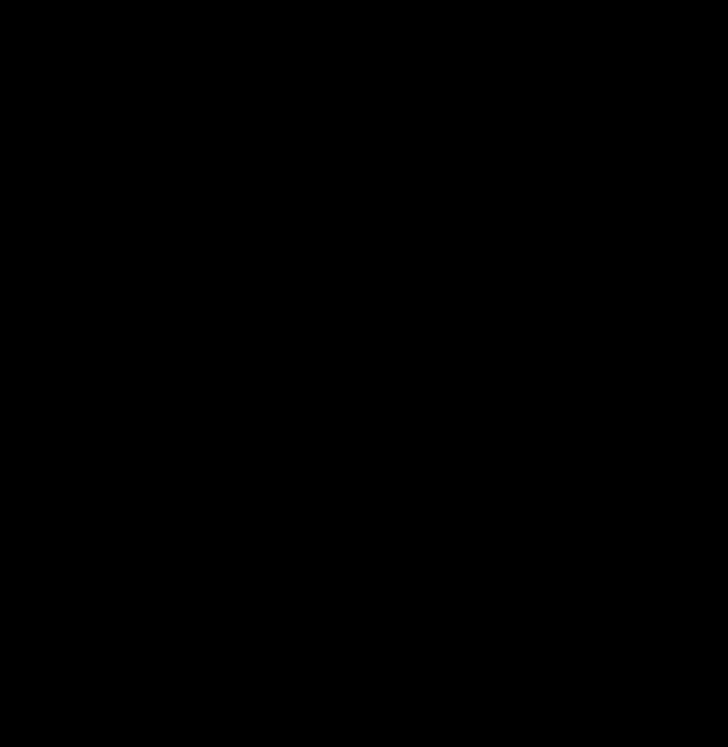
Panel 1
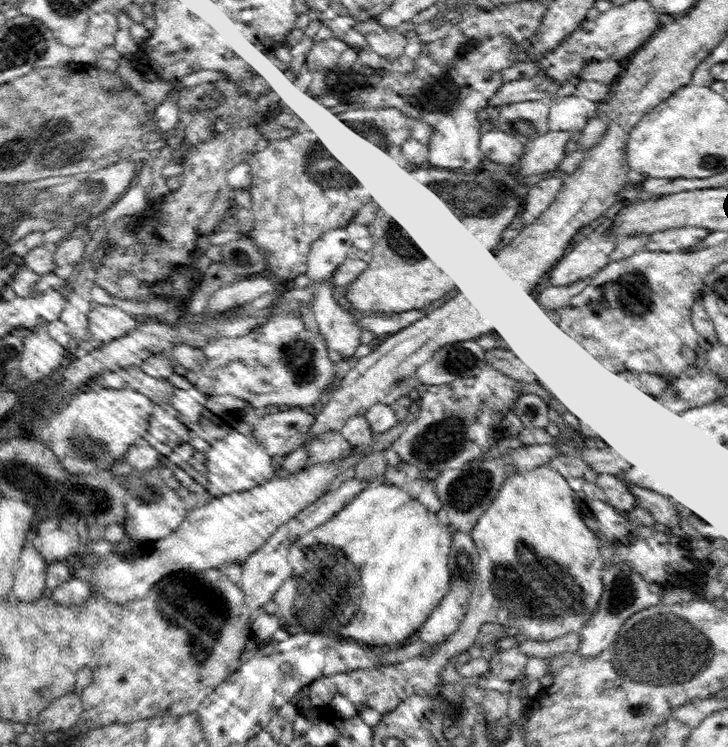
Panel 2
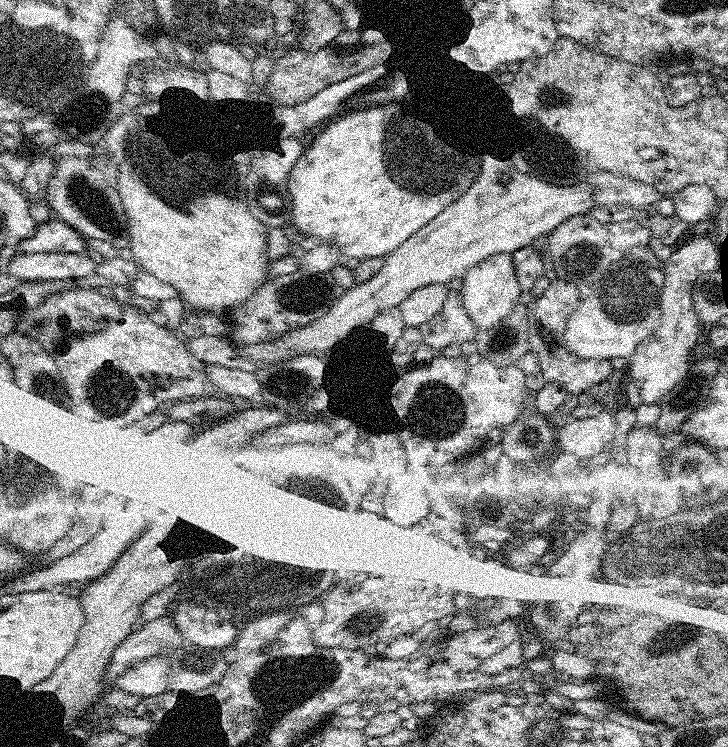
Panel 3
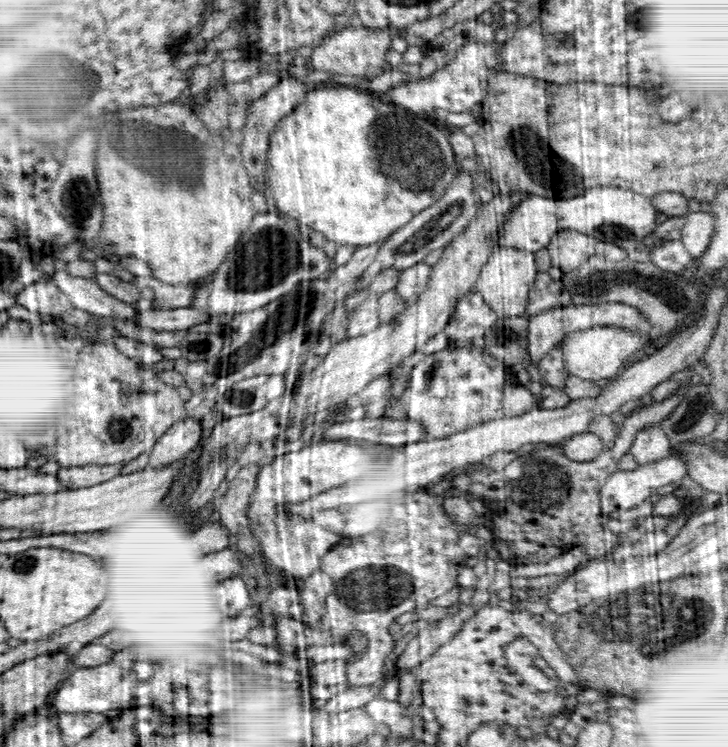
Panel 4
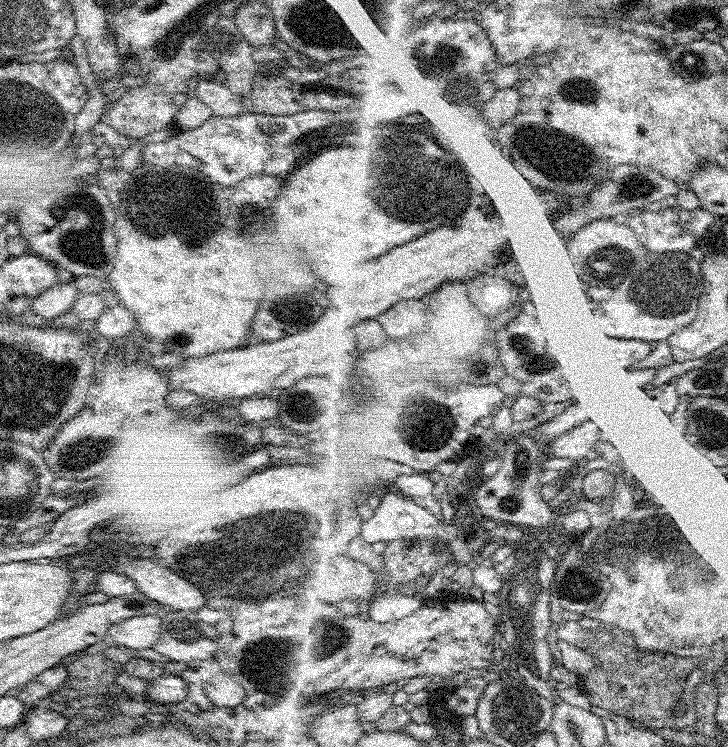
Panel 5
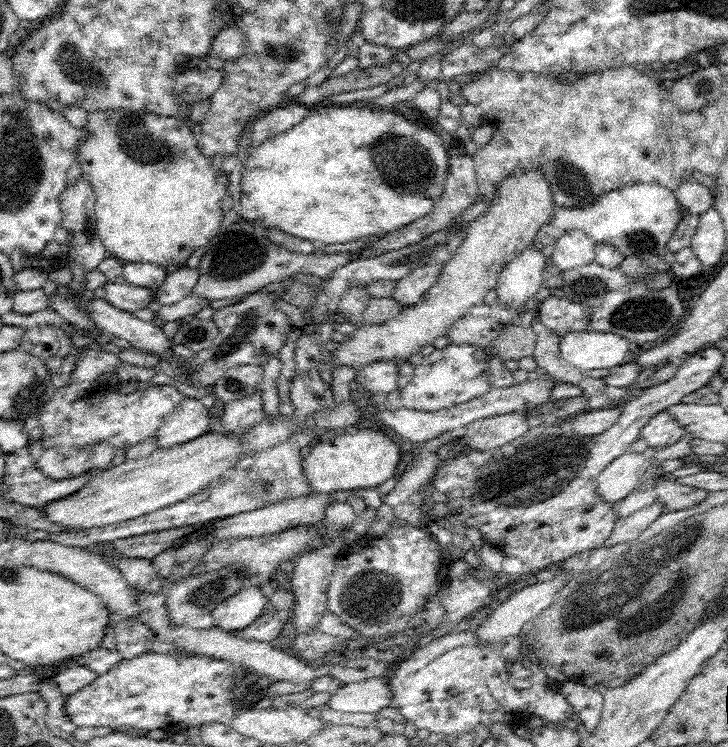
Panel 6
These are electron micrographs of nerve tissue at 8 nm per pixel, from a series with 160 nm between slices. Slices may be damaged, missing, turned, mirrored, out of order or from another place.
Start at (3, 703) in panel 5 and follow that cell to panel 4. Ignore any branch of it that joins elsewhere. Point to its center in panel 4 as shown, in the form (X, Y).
(36, 743)

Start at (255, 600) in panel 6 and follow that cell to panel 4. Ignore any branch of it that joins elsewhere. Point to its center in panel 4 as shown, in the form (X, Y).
(231, 596)

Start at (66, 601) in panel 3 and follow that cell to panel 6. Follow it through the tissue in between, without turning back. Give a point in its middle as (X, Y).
(41, 618)

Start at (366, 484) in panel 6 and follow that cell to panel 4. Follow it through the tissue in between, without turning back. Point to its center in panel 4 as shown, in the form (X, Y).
(293, 544)

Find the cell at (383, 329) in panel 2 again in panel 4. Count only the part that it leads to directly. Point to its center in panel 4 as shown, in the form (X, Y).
(383, 432)

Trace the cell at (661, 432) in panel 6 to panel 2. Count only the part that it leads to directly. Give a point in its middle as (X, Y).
(41, 354)

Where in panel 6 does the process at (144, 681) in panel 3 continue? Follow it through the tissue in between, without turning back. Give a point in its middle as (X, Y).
(89, 570)

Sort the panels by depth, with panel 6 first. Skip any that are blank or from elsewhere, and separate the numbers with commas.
6, 4, 2, 3, 5

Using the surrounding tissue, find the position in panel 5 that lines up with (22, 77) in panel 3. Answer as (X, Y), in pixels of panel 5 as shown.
(7, 132)

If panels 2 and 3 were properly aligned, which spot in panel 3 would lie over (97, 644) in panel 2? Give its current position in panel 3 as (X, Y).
(638, 149)

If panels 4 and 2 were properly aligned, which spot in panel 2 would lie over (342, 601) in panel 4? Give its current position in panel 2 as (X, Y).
(382, 130)

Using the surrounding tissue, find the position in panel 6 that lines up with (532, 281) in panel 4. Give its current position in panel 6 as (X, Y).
(539, 294)

